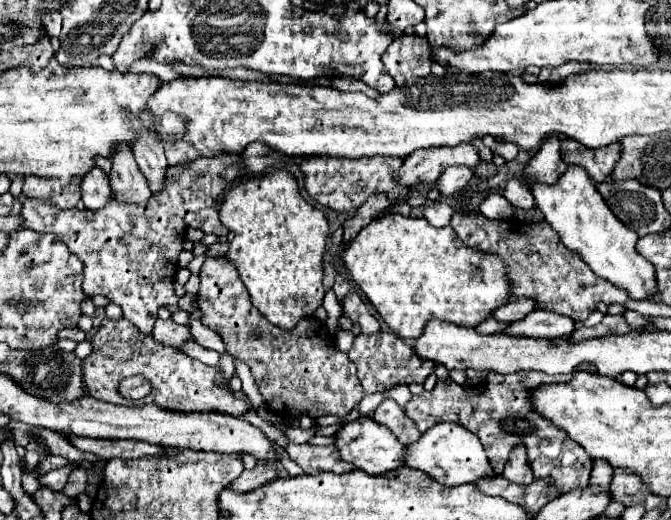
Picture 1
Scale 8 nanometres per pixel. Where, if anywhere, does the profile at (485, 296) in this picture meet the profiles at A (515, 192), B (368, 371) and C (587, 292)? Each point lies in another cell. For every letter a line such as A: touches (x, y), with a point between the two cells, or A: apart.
A: apart
B: touches (399, 336)
C: touches (488, 253)

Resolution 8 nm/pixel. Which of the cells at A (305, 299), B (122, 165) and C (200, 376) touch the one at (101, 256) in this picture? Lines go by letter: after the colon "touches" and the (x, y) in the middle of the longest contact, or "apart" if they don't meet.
A: touches (220, 220)
B: touches (130, 202)
C: touches (135, 326)

